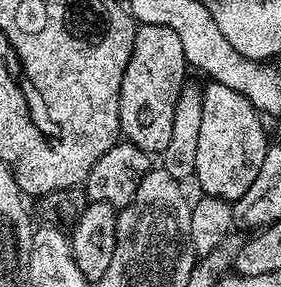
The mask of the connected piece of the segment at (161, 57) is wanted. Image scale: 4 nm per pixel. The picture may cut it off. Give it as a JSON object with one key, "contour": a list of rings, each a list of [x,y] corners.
{"contour":[[[149,24],[137,27],[134,50],[130,62],[126,62],[120,91],[120,131],[127,143],[149,154],[164,153],[174,127],[174,106],[178,106],[178,94],[186,83],[184,68],[182,42],[174,30]]]}

